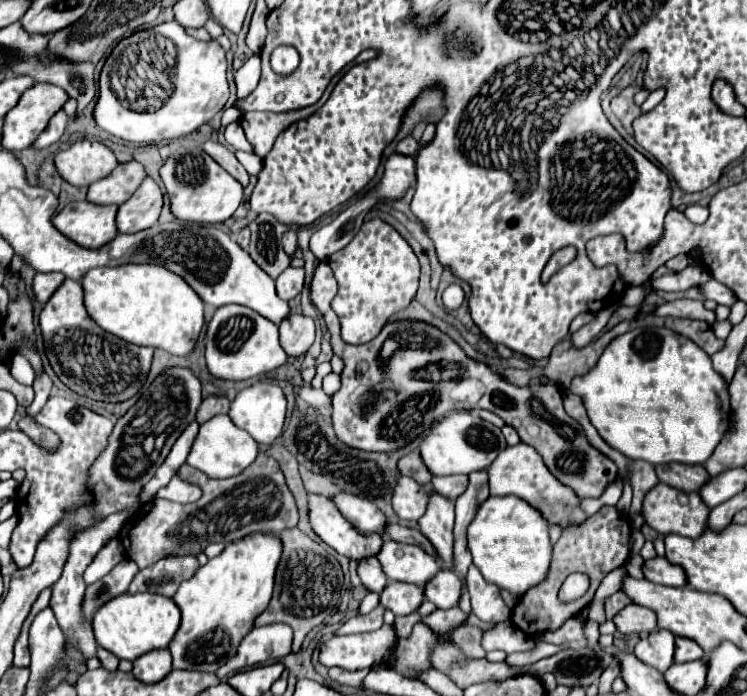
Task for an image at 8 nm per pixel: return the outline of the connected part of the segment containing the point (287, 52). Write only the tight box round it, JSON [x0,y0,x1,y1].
[270,45,300,75]

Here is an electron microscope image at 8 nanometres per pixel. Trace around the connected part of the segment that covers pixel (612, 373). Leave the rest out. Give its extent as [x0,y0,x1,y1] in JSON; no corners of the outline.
[570,327,730,465]

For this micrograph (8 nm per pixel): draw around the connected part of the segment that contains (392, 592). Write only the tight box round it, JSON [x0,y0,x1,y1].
[380,581,424,615]

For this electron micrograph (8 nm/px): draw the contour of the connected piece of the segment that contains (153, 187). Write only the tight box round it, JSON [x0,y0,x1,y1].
[116,177,162,233]

